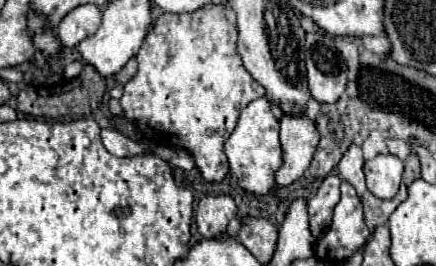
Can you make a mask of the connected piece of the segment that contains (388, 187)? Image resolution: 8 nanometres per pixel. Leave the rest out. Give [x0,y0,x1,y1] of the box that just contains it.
[365,155,403,199]

